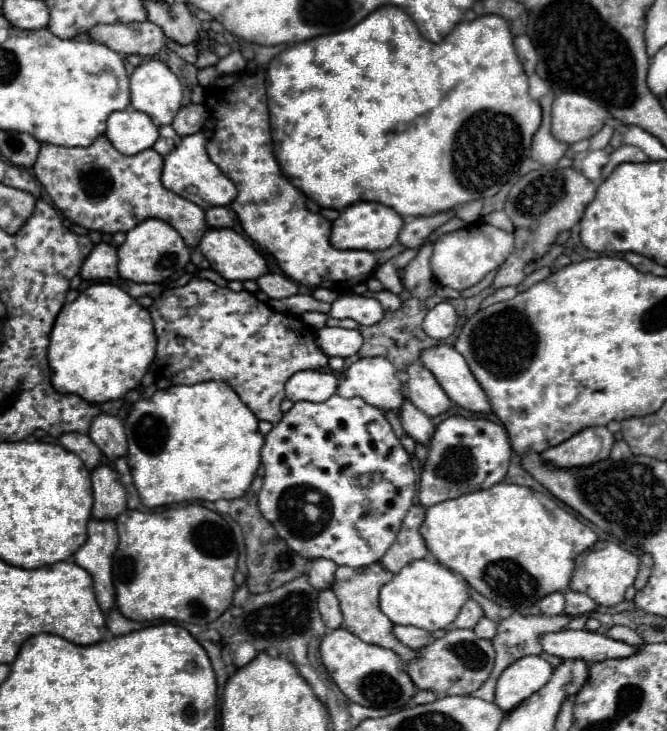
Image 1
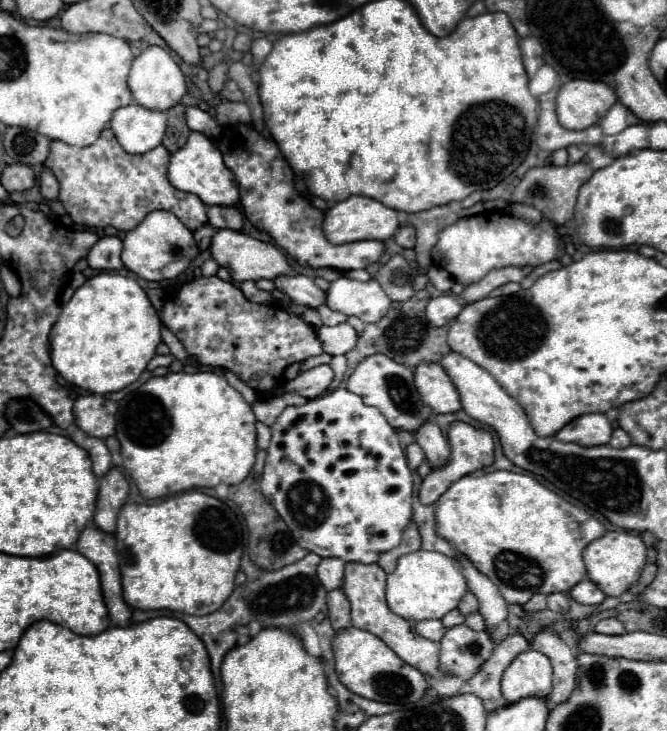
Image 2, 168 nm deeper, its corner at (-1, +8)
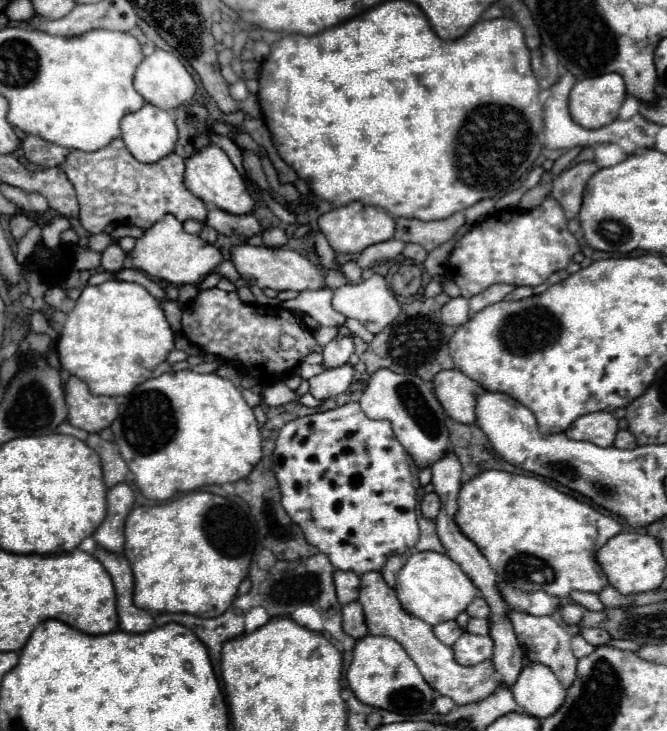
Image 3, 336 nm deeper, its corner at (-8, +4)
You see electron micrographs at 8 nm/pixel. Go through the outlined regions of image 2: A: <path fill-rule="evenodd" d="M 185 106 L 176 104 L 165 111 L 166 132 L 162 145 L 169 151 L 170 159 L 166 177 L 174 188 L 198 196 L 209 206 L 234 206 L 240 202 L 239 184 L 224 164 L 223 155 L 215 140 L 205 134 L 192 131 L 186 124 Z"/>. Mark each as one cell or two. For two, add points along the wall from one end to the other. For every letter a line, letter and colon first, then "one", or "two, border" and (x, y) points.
A: two, border (191, 130), (185, 142), (170, 153)

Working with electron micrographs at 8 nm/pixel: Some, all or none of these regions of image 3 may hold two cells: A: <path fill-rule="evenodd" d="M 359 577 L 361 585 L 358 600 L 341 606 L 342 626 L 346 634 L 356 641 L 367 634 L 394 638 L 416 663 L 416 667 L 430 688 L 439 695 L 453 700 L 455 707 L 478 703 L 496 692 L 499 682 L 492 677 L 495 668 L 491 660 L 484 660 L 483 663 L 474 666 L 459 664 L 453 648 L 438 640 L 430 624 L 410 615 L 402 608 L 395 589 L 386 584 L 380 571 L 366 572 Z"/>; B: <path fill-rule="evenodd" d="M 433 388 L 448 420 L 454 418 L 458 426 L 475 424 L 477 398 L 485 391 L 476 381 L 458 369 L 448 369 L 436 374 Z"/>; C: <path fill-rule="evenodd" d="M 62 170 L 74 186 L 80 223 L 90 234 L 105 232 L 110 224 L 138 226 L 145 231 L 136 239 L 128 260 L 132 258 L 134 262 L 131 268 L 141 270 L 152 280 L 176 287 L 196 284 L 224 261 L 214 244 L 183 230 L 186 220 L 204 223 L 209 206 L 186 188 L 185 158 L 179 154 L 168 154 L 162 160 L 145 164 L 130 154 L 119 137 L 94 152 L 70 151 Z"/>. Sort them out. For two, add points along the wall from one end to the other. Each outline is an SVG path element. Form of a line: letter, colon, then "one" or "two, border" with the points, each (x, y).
A: two, border (357, 600), (361, 606), (365, 625), (369, 633)
B: one
C: two, border (182, 223), (171, 213), (168, 213), (145, 231)

